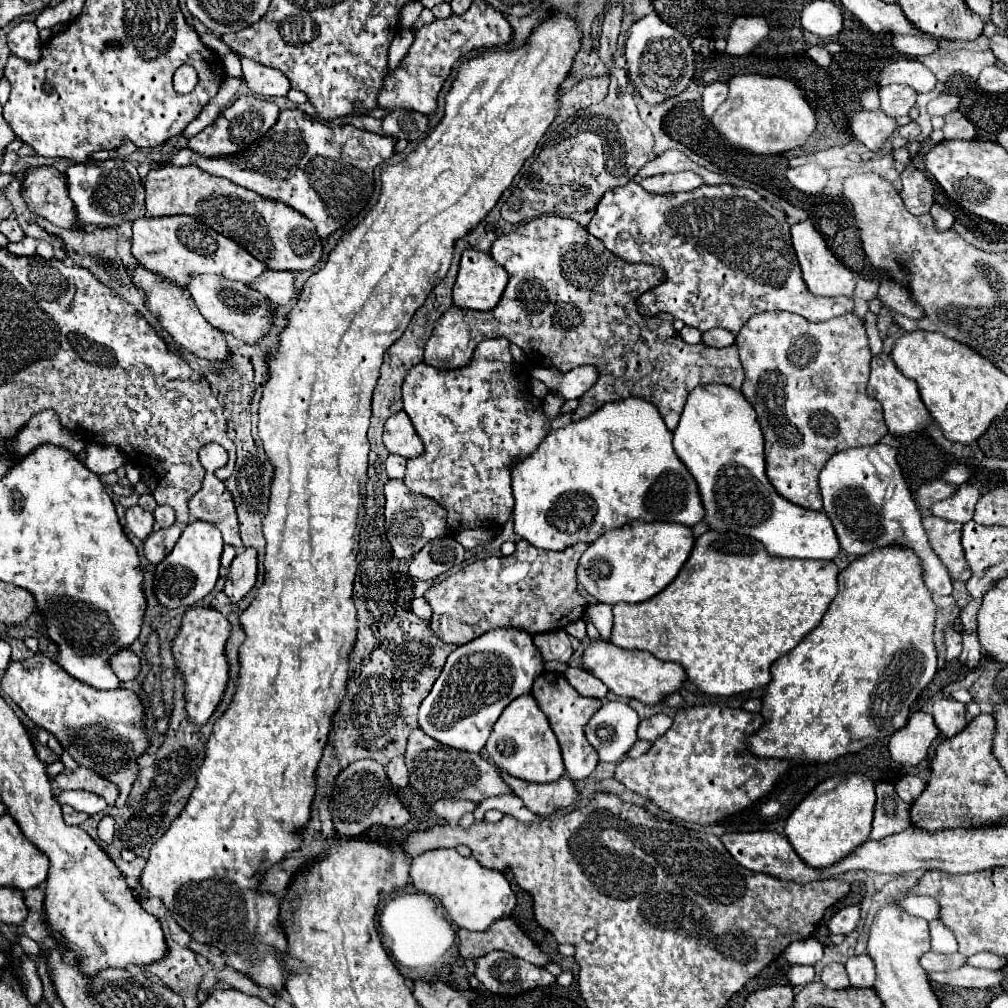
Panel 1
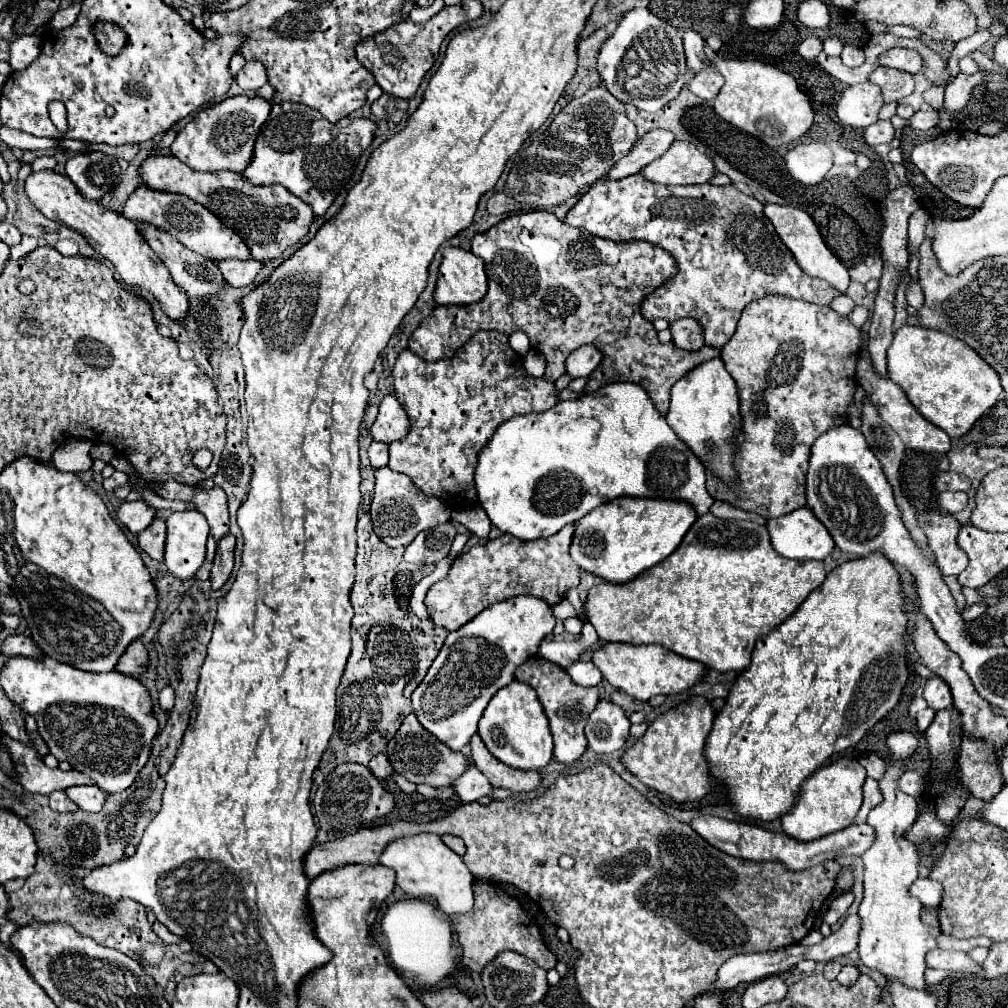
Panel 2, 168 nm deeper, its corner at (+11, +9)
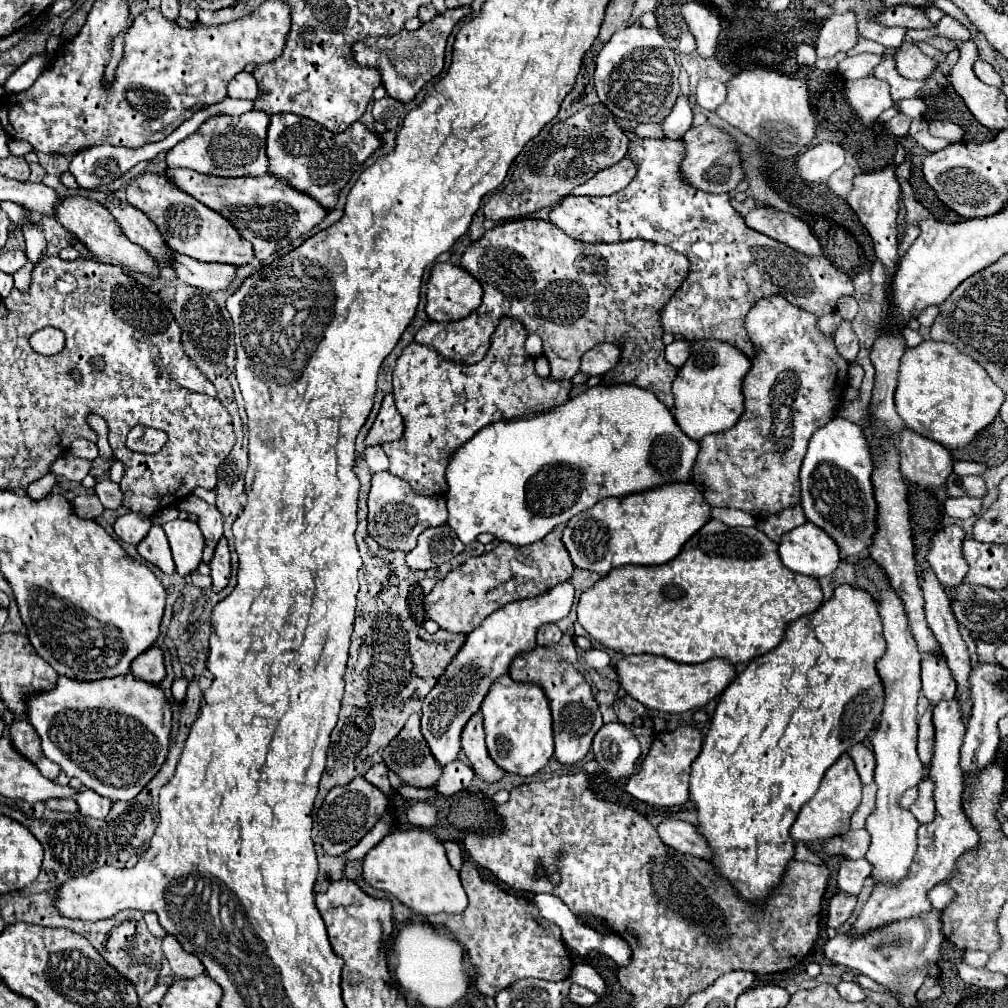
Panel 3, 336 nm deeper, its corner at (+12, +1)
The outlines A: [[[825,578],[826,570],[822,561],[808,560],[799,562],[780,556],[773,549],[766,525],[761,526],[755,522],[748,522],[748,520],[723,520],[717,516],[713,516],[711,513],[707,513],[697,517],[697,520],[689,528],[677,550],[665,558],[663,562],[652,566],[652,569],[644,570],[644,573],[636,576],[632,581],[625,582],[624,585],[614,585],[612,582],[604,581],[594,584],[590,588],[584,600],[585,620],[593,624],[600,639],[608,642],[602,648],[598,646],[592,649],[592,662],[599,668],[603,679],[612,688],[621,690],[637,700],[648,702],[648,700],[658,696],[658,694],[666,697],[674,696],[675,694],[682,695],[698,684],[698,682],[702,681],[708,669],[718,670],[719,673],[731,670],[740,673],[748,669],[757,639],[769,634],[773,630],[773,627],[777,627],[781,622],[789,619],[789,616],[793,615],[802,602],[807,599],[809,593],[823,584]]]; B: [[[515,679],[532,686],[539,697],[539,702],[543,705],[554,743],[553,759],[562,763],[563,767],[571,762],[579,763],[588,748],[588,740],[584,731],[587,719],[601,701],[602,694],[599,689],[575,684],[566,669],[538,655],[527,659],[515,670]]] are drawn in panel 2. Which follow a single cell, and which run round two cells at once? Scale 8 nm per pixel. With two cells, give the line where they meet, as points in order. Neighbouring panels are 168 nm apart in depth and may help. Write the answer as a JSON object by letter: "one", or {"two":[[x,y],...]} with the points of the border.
{"A":{"two":[[608,643],[610,641],[636,644],[658,643],[680,655],[700,661],[708,668]]},"B":"one"}

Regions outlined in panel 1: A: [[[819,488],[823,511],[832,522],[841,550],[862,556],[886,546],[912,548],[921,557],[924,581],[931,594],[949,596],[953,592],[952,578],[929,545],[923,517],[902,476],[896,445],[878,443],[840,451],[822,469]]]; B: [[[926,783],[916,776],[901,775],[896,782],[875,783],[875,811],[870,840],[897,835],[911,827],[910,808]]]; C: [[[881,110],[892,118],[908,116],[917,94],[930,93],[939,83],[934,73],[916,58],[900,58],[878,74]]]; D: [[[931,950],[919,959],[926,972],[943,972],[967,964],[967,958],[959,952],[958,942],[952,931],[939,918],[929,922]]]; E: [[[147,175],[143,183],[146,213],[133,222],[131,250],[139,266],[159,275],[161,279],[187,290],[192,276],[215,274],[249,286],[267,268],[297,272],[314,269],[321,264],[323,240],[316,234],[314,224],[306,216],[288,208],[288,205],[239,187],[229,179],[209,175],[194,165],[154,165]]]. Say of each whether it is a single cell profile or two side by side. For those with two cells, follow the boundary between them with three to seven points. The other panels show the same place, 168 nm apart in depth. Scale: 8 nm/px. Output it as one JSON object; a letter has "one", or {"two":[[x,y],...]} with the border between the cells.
{"A":"one","B":{"two":[[893,782],[892,786],[895,792],[910,804]]},"C":{"two":[[879,86],[893,83],[905,84],[917,93]]},"D":{"two":[[930,950],[943,954],[958,952]]},"E":{"two":[[145,216],[187,214],[198,218],[227,238],[231,238],[243,246],[267,267]]}}

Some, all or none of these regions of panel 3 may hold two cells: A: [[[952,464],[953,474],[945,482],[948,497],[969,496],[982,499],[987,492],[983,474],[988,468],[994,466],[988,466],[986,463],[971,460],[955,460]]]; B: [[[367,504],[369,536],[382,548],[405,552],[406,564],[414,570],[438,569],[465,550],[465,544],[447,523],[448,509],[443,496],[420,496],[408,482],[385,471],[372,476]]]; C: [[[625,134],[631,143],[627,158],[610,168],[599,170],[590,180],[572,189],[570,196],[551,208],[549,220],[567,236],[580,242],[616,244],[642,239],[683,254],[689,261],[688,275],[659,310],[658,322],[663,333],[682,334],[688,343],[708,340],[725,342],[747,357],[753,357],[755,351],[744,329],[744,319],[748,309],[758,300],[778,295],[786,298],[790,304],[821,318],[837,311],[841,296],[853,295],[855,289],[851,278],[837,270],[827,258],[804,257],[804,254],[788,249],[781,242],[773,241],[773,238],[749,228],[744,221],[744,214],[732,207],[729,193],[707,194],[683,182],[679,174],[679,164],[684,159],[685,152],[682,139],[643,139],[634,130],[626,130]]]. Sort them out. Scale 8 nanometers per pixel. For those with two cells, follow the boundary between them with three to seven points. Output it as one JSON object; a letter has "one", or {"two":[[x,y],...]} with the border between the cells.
{"A":{"two":[[953,473],[959,475],[982,475]]},"B":{"two":[[446,523],[428,527],[417,538],[416,544],[406,553]]},"C":{"two":[[627,158],[636,163],[637,170],[631,180],[618,191],[600,196],[571,195]]}}

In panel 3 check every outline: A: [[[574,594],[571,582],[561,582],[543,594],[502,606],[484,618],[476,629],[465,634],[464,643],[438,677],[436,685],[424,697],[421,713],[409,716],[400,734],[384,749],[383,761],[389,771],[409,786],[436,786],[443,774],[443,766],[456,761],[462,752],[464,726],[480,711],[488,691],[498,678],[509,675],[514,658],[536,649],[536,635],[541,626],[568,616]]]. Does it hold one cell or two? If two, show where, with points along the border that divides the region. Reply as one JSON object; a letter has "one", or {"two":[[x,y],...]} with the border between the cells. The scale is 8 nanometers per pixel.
{"A":{"two":[[420,714],[421,734],[429,750],[442,767]]}}

